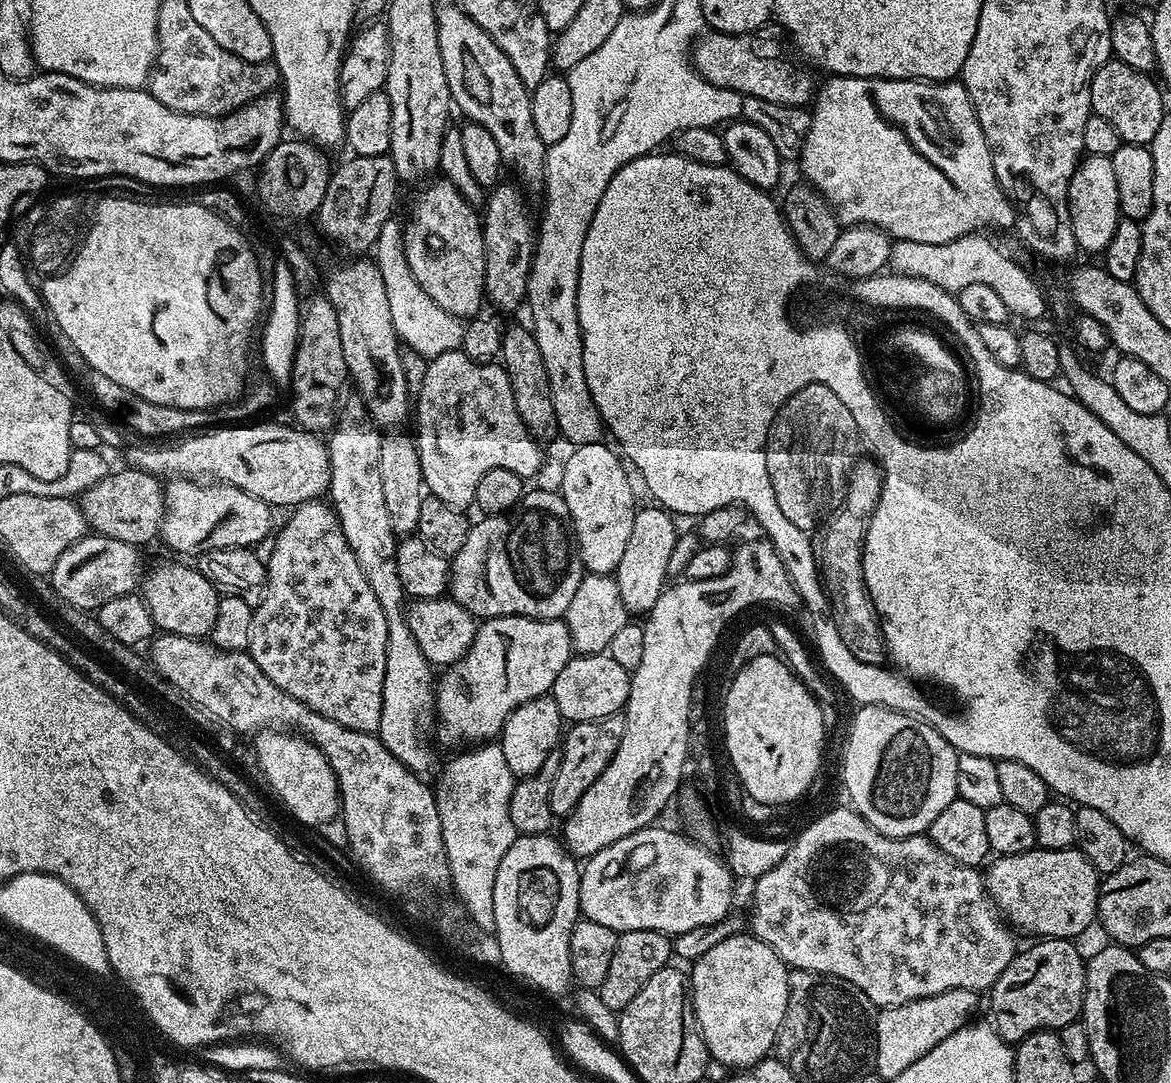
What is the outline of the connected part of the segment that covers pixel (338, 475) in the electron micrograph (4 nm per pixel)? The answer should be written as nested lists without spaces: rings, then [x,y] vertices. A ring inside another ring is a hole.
[[[347,396],[339,405],[336,423],[326,440],[330,458],[330,503],[350,550],[354,550],[354,558],[358,558],[358,566],[362,566],[362,574],[366,574],[366,582],[370,582],[370,590],[374,590],[374,598],[378,598],[378,606],[382,606],[382,614],[386,614],[386,678],[382,682],[379,738],[402,766],[414,773],[425,774],[436,764],[432,744],[428,741],[428,727],[431,724],[433,727],[436,707],[434,668],[428,663],[426,654],[422,654],[418,638],[414,638],[408,625],[406,593],[402,578],[398,578],[396,561],[398,537],[390,526],[390,514],[386,511],[382,491],[382,473],[378,471],[384,436],[359,396]]]

